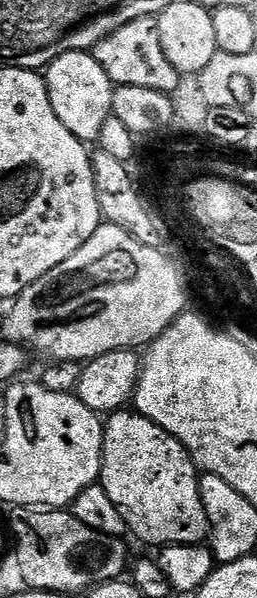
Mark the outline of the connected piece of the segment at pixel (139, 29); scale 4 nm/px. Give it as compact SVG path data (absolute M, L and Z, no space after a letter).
M152 16L135 18L135 22L119 26L119 30L107 34L91 51L99 66L107 70L107 78L111 78L114 86L143 86L143 90L173 94L183 83L181 73L175 70L175 66L171 66L167 54L163 54L163 42L159 42L157 21Z

